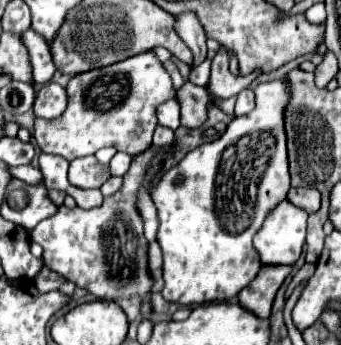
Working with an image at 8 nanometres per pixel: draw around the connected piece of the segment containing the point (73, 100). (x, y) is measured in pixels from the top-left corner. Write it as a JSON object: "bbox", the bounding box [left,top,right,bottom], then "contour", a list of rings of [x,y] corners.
{"bbox":[34,51,176,161],"contour":[[[152,51],[134,55],[126,61],[114,63],[104,69],[94,69],[82,75],[76,75],[68,83],[68,109],[58,119],[36,119],[34,123],[34,139],[44,153],[60,155],[66,161],[74,161],[78,157],[94,155],[102,147],[116,147],[128,155],[138,155],[152,145],[152,135],[158,125],[156,121],[156,107],[166,99],[176,95],[170,75],[164,71],[162,63]]]}

